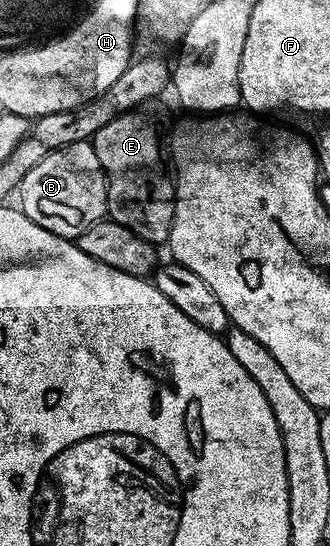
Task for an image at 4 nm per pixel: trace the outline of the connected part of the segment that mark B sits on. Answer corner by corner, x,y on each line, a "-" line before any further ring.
69,140
66,146
46,154
46,158
22,178
19,196
18,207
30,222
38,222
38,226
67,240
75,241
77,236
90,230
94,222
105,219
108,216
108,178
102,162
98,162
92,141

